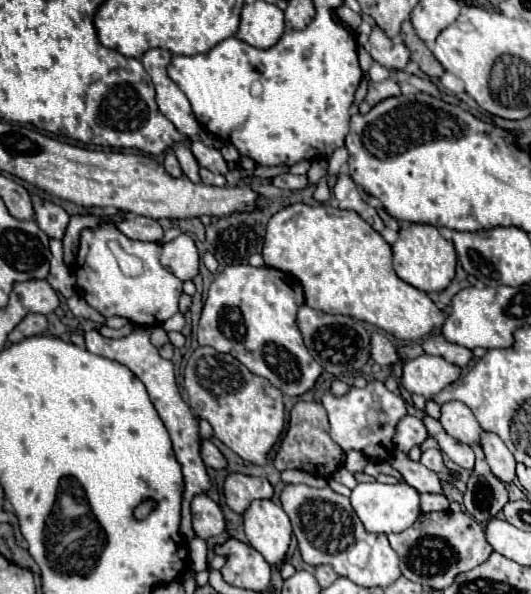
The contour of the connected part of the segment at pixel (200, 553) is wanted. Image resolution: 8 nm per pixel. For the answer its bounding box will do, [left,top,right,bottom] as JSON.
[187,537,208,572]

